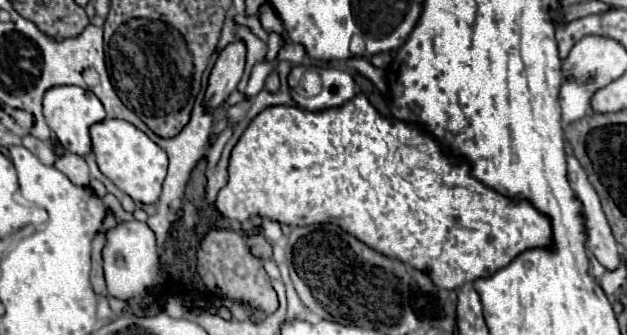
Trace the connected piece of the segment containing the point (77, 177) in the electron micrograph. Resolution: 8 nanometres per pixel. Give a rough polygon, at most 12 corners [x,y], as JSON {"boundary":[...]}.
{"boundary":[[64,154],[56,168],[76,186],[88,186],[88,164],[78,154]]}

